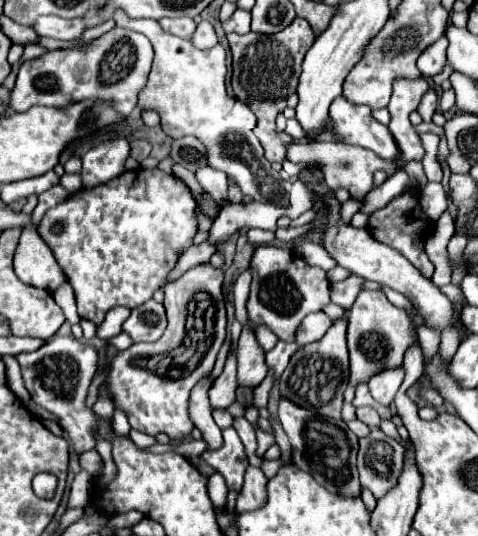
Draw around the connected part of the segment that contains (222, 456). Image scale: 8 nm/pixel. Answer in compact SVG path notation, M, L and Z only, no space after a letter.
M232 426L224 430L224 446L214 452L206 450L201 457L208 466L226 478L230 490L242 488L248 458L238 432Z

